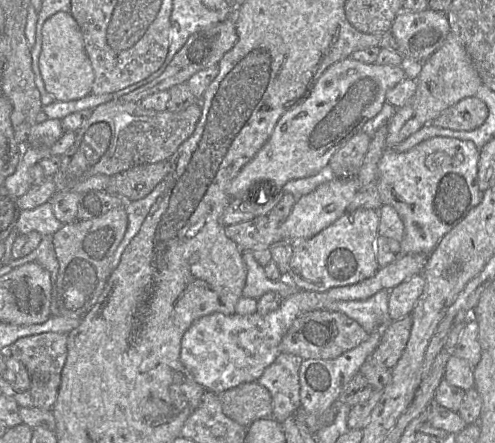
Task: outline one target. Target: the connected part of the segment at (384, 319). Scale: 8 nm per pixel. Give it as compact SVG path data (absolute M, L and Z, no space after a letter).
M382 289L365 300L334 301L325 310L341 312L358 322L369 334L383 329L392 321L388 311L390 290Z

